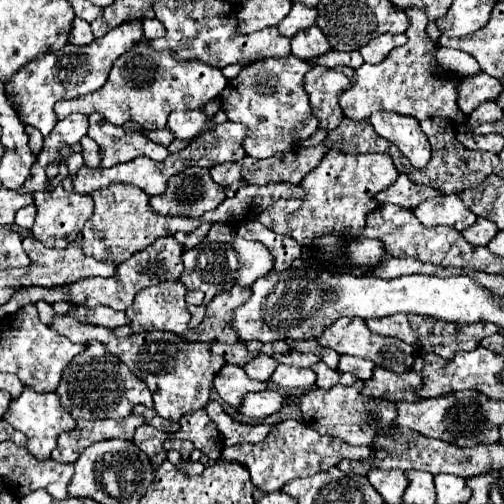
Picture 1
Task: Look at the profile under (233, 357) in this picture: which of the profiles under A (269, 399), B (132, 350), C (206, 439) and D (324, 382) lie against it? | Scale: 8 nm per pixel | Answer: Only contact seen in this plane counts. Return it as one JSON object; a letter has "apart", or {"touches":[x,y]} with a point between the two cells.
{"A":"apart","B":{"touches":[217,354]},"C":"apart","D":"apart"}

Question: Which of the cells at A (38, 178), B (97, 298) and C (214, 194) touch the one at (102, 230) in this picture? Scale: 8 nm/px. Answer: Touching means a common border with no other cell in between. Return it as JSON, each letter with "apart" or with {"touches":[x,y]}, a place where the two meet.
{"A":"apart","B":{"touches":[144,248]},"C":{"touches":[169,215]}}

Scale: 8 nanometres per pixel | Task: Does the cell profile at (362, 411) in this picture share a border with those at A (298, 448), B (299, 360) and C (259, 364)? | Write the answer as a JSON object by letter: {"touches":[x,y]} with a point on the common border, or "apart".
{"A":{"touches":[334,436]},"B":"apart","C":"apart"}

